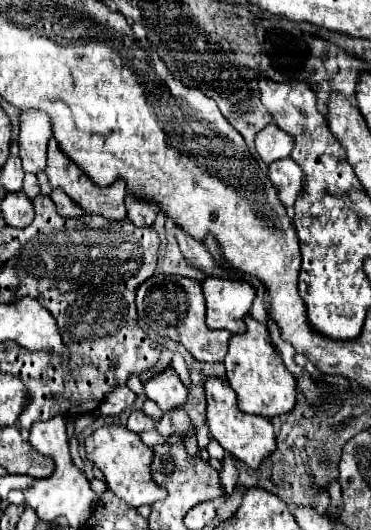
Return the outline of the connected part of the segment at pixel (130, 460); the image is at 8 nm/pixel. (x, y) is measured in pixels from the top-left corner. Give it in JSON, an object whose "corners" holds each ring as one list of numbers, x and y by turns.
{"corners":[[105,425,105,427,99,427,97,431,93,431,85,439,85,457,103,471,107,487,131,507,153,505,155,501,163,501,167,495,167,491,163,491,163,487,159,487,151,479,153,449,149,449,137,433,133,433,125,427]]}

